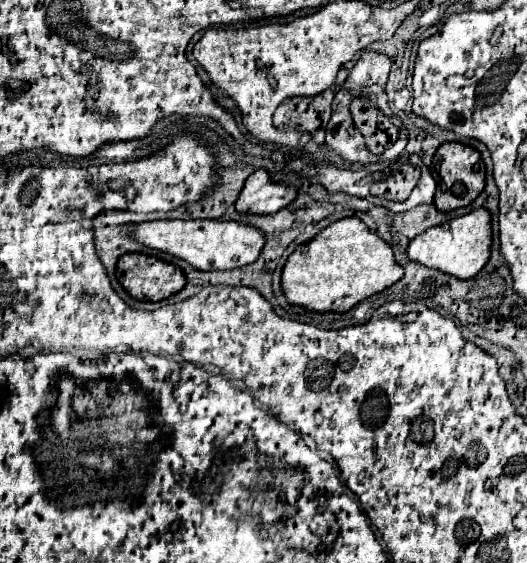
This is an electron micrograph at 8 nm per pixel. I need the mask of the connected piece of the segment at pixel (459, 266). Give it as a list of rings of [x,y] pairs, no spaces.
[[[478,208],[478,210],[472,210],[460,218],[448,220],[442,226],[428,228],[420,236],[412,238],[406,248],[406,256],[422,266],[440,270],[444,274],[450,274],[450,276],[456,276],[462,280],[468,280],[468,278],[474,278],[482,270],[482,266],[488,262],[490,242],[492,242],[490,214],[488,214],[488,210]]]

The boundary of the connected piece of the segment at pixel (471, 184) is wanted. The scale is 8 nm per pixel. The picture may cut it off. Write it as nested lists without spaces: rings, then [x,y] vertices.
[[[444,142],[434,154],[434,160],[430,164],[430,172],[438,184],[436,194],[434,194],[434,206],[440,212],[464,208],[484,190],[486,168],[480,158],[480,152],[476,152],[474,148],[464,146],[460,142]]]

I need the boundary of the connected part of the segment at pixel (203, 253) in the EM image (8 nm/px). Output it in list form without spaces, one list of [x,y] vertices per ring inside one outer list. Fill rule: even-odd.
[[[154,220],[140,222],[130,226],[130,236],[140,244],[162,250],[166,254],[176,256],[192,264],[196,270],[234,270],[254,262],[260,256],[264,236],[256,228],[238,224],[238,222],[222,222],[222,220]]]

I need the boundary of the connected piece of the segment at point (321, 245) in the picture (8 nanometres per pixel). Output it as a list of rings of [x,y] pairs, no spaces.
[[[342,218],[328,228],[324,228],[320,234],[316,234],[310,242],[300,244],[286,260],[282,268],[282,292],[286,300],[292,306],[302,306],[312,312],[348,312],[358,302],[382,292],[384,288],[392,286],[402,278],[404,270],[394,262],[392,248],[372,234],[368,226],[358,218]]]

